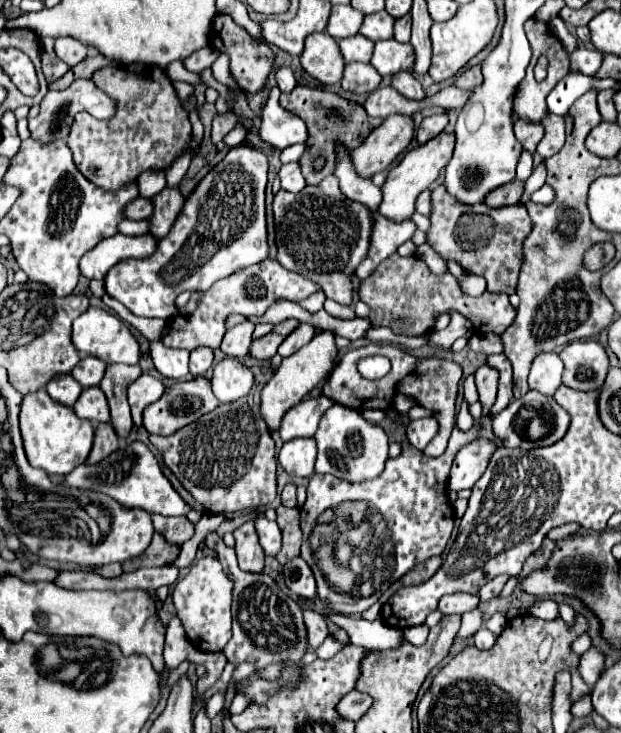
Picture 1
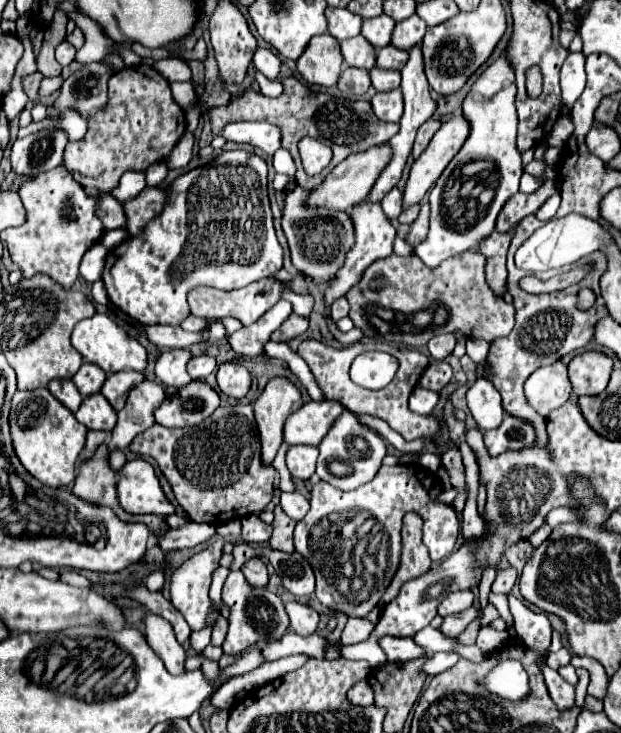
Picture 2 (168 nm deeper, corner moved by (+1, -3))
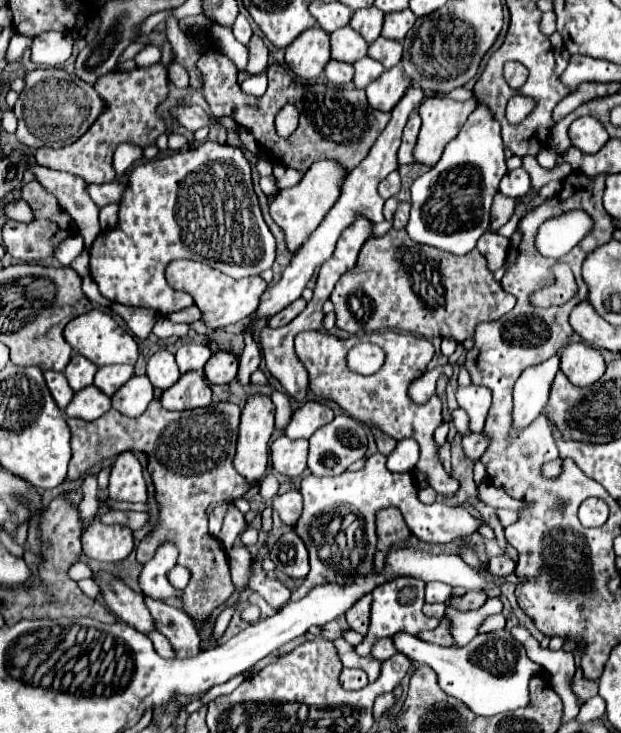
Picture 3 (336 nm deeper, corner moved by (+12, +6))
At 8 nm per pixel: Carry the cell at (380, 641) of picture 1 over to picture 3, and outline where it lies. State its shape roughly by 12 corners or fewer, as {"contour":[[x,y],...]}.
{"contour":[[506,629],[464,647],[398,633],[446,695],[486,717],[528,707],[542,673]]}

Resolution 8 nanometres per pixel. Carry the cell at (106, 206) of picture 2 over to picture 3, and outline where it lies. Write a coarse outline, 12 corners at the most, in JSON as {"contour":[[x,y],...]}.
{"contour":[[28,165],[74,219],[86,247],[100,233],[98,207],[76,175]]}

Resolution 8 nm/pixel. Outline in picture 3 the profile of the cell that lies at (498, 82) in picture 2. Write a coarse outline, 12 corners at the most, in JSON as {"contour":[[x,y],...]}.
{"contour":[[478,105],[412,183],[416,243],[470,253],[506,171]]}

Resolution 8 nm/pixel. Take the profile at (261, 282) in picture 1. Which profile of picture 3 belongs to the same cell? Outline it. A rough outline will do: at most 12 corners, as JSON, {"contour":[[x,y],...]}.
{"contour":[[172,261],[168,284],[192,293],[208,329],[250,317],[262,277],[232,279],[200,261]]}

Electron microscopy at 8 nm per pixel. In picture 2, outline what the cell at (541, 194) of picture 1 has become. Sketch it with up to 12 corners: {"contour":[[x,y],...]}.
{"contour":[[559,194],[547,202],[535,212],[539,220],[551,220],[559,208]]}

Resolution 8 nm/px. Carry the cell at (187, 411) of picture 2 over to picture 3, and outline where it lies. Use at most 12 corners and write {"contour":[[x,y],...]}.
{"contour":[[184,373],[162,393],[170,411],[208,407],[212,389],[202,373]]}

